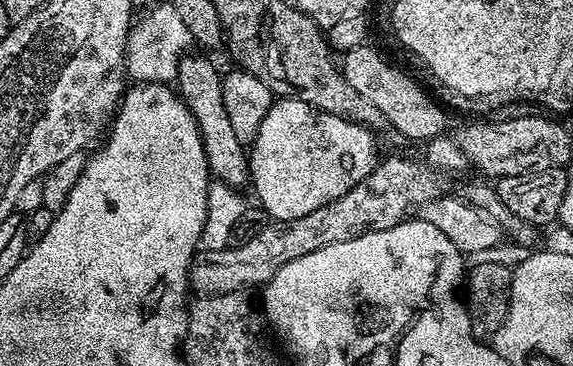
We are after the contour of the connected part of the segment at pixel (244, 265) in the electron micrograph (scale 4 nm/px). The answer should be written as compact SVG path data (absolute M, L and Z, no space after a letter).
M390 157L386 169L379 168L366 180L352 187L340 199L316 207L300 219L289 223L271 224L271 229L255 232L247 241L235 244L220 251L199 252L188 270L188 285L195 294L203 297L221 293L250 291L253 285L265 286L292 259L312 255L332 243L344 243L365 233L375 233L396 227L407 216L406 213L426 201L439 196L438 177L433 169L414 157Z

